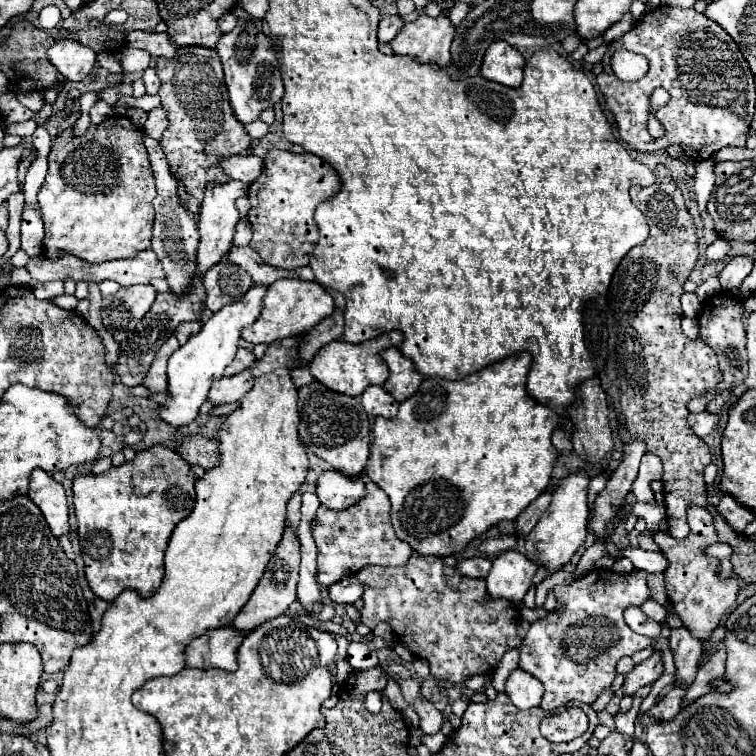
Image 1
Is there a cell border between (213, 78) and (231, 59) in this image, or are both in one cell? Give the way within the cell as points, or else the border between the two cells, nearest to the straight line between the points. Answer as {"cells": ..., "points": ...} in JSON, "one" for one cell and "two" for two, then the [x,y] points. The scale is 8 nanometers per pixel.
{"cells":"two","points":[[216,49],[223,66],[227,97],[229,97],[231,109],[234,111],[238,122],[245,126]]}

